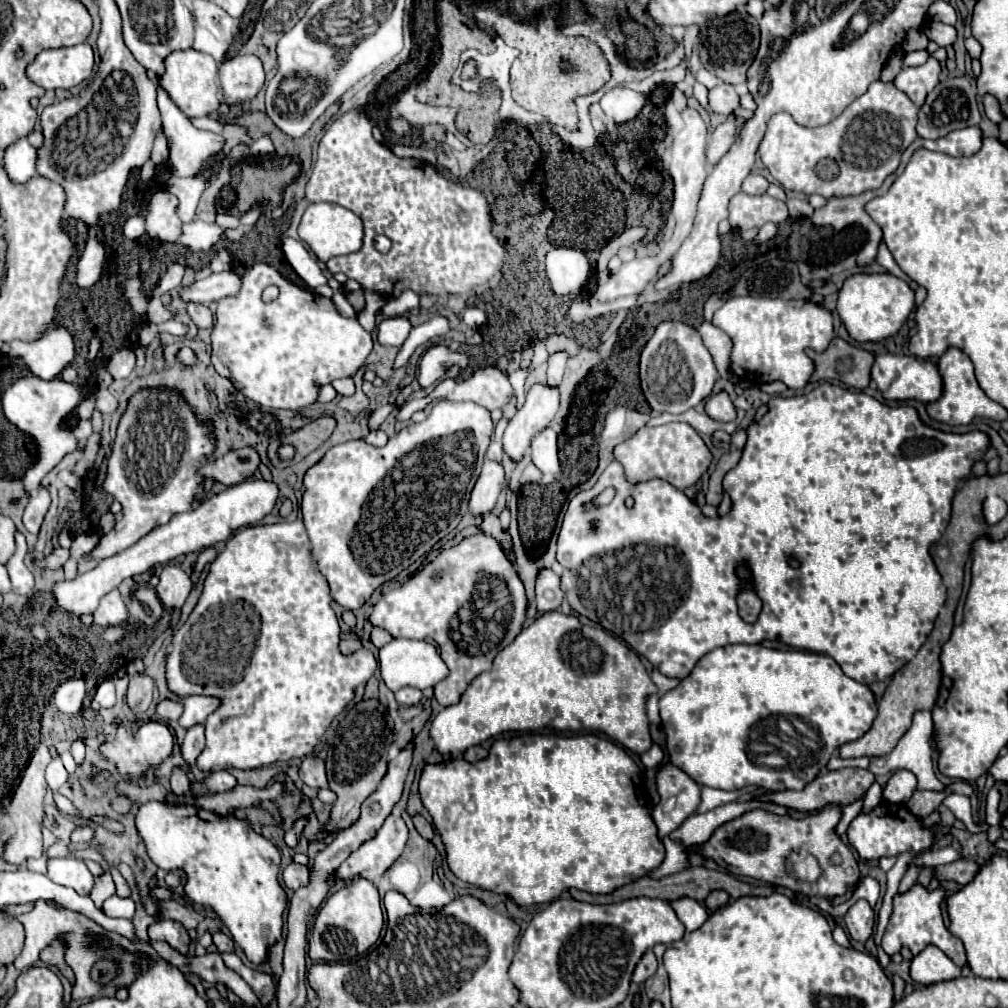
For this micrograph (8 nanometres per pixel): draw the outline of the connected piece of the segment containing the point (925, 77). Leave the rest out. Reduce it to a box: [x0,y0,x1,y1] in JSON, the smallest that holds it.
[895,41,941,107]

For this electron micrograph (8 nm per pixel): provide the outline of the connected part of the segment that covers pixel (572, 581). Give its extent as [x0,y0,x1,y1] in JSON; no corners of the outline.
[557,383,991,685]

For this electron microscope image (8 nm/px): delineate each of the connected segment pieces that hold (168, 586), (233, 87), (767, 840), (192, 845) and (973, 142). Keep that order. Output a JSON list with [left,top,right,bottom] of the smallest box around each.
[[155,565,193,609],[219,55,265,107],[689,805,859,897],[135,801,287,963],[897,127,983,173]]

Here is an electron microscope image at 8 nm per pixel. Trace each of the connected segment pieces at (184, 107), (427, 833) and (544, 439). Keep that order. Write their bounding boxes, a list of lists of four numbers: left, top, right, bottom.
[[155,49,219,117],[413,815,433,839],[531,429,557,477]]

